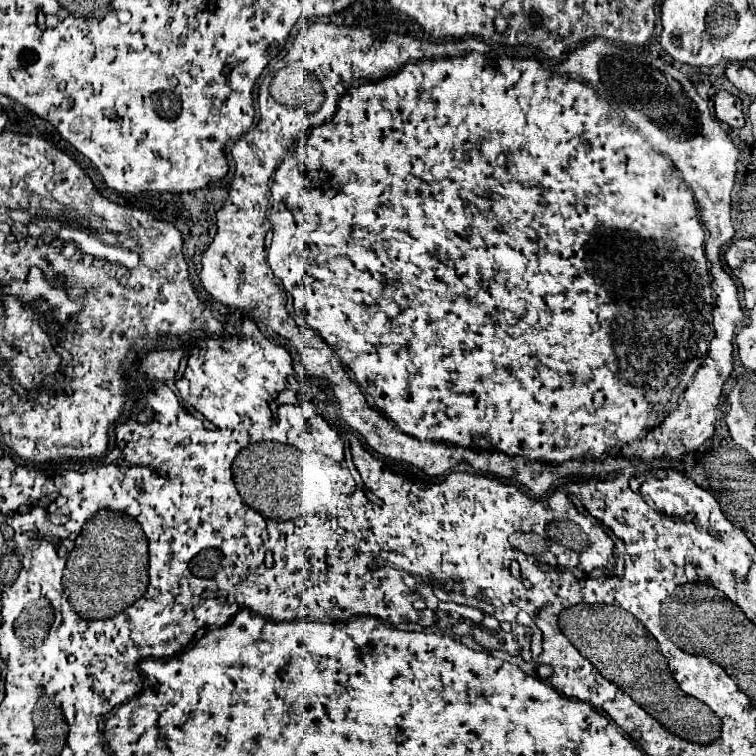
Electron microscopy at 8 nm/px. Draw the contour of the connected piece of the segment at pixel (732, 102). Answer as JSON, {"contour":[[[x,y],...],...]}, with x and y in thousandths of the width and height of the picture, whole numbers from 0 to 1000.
{"contour":[[[960,120],[947,123],[944,147],[955,163],[960,163],[966,168],[984,168],[984,149],[981,149],[981,136],[976,128],[971,128]]]}

